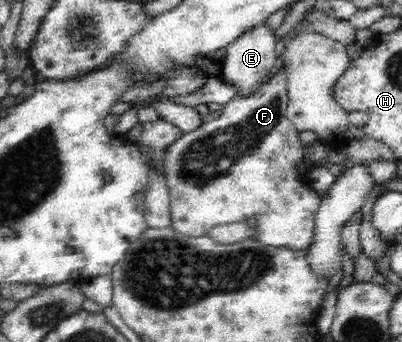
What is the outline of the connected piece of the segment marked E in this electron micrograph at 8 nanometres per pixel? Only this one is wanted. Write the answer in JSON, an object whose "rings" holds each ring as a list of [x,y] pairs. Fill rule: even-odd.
{"rings":[[[262,22],[258,26],[251,27],[250,30],[243,31],[234,42],[226,46],[226,57],[221,61],[219,78],[236,88],[235,98],[250,96],[263,85],[262,82],[267,79],[276,64],[275,44],[274,32],[270,31],[266,22]]]}

